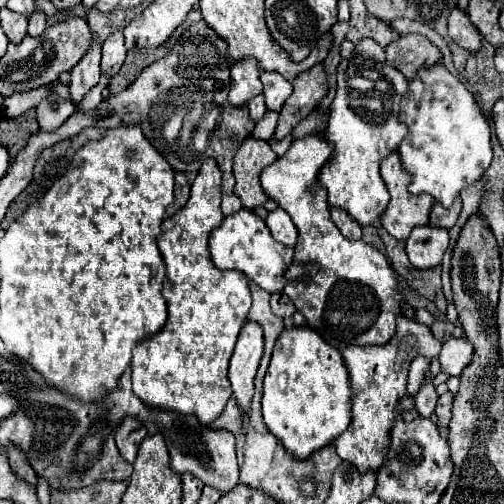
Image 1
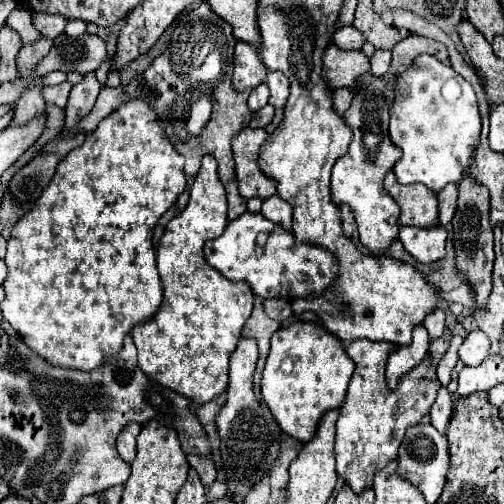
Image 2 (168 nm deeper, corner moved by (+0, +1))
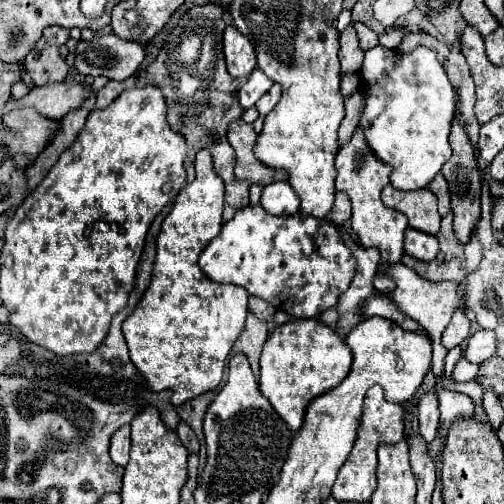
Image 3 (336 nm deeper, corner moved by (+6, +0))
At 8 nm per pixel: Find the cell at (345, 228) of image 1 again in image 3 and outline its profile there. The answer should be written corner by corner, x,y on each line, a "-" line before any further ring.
338,191
334,207
332,207
332,215
328,215
328,219
332,219
332,223
336,223
336,225
344,225
350,219
350,211
352,211
352,207
350,207
348,195

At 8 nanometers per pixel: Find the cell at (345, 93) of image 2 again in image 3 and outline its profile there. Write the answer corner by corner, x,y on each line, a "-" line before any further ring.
356,73
342,75
342,83
340,83
342,97
348,97
348,95
352,95
352,93
358,89
358,85
360,85
360,81
358,81
358,75
356,75

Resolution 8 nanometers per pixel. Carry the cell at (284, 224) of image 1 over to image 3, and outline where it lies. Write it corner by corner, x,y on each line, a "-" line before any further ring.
280,181
264,187
260,205
264,207
266,213
272,213
276,217
290,217
298,211
300,199
286,181

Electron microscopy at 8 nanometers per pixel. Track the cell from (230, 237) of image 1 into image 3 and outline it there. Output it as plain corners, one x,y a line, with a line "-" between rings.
248,205
240,209
232,221
224,223
220,235
214,237
200,253
198,263
202,273
212,281
246,287
250,295
272,303
276,309
286,311
292,317
318,317
322,311
334,307
340,293
348,289
356,271
356,259
350,255
350,249
344,245
342,237
332,225
314,217
302,219
300,215
274,217
268,215
260,205

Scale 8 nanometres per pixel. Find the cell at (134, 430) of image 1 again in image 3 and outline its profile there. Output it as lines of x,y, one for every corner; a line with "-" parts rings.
124,425
112,435
110,457
116,465
124,467
128,463
128,453
130,453
130,425

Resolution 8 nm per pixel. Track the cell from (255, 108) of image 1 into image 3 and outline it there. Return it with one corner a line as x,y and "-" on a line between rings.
254,69
252,75
248,77
246,85
240,89
240,105
244,109
252,107
272,85
274,85
272,79
268,79
260,69

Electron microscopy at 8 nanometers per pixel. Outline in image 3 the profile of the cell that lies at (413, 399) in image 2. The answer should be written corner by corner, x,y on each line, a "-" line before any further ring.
375,385
367,391
362,417
358,423
358,435
346,463
338,471
338,479
332,487
332,497
336,497
338,501
370,501
370,495
376,489
378,447
382,443
390,443
390,445
398,443
404,437
406,431
404,417
406,417
406,407
402,403
388,403
381,386

